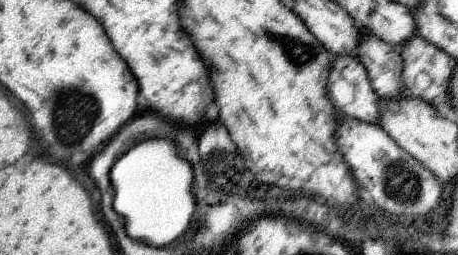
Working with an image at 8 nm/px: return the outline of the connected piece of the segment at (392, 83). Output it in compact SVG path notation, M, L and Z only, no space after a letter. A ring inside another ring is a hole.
M360 25L361 43L353 51L364 65L372 88L380 99L395 99L405 92L401 81L402 59L393 45L375 37Z

